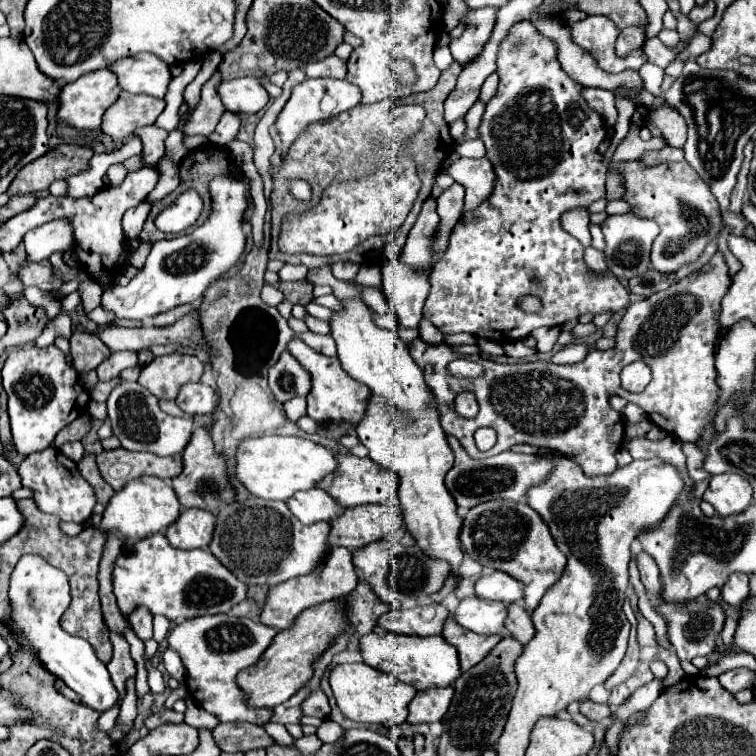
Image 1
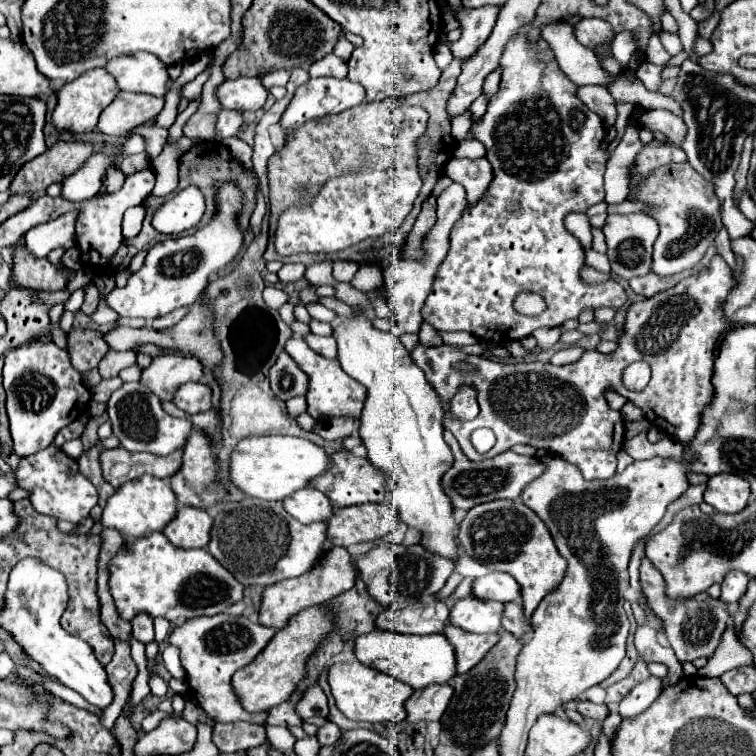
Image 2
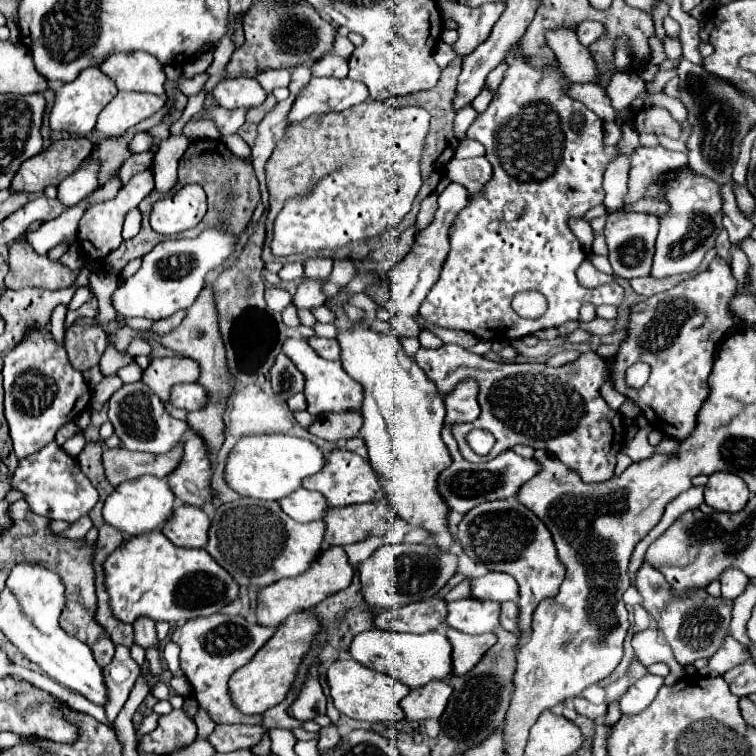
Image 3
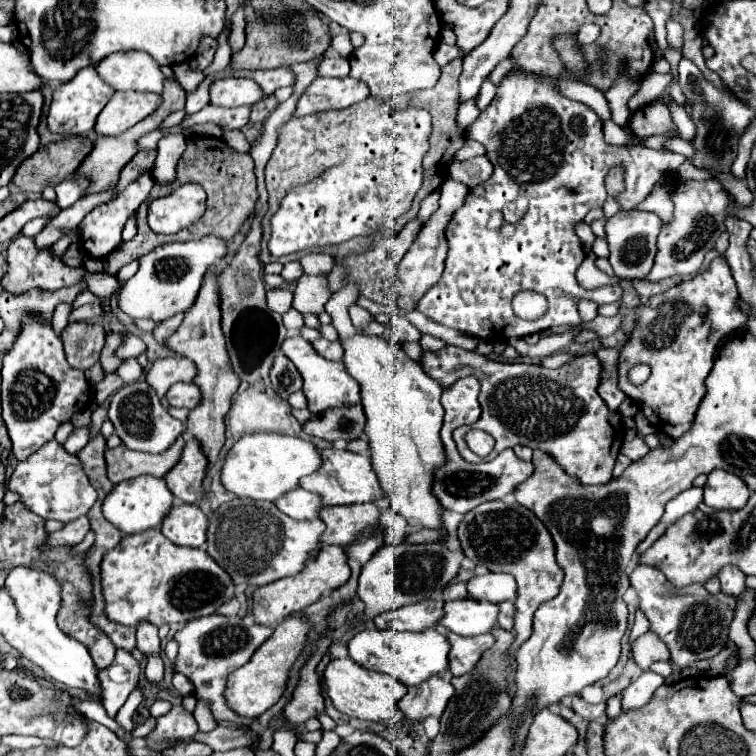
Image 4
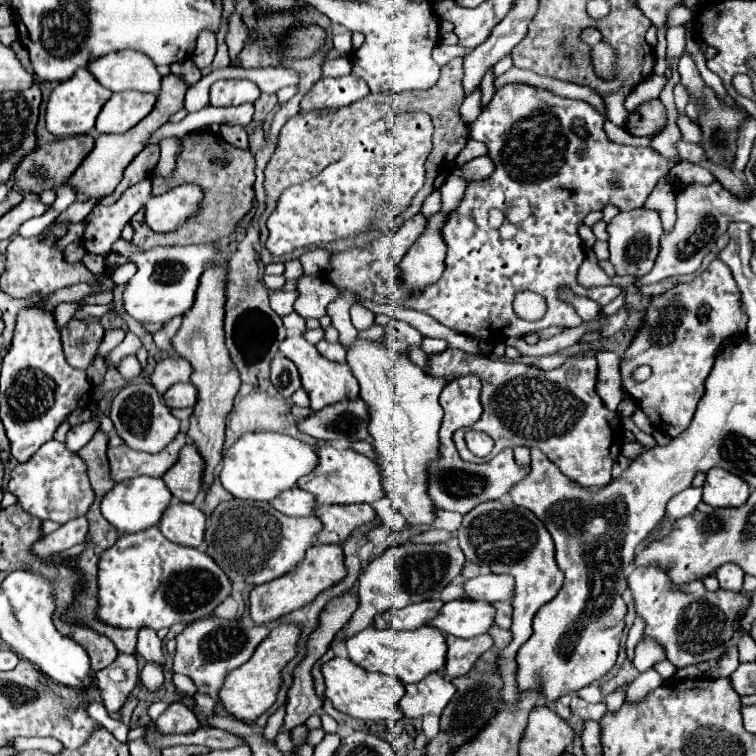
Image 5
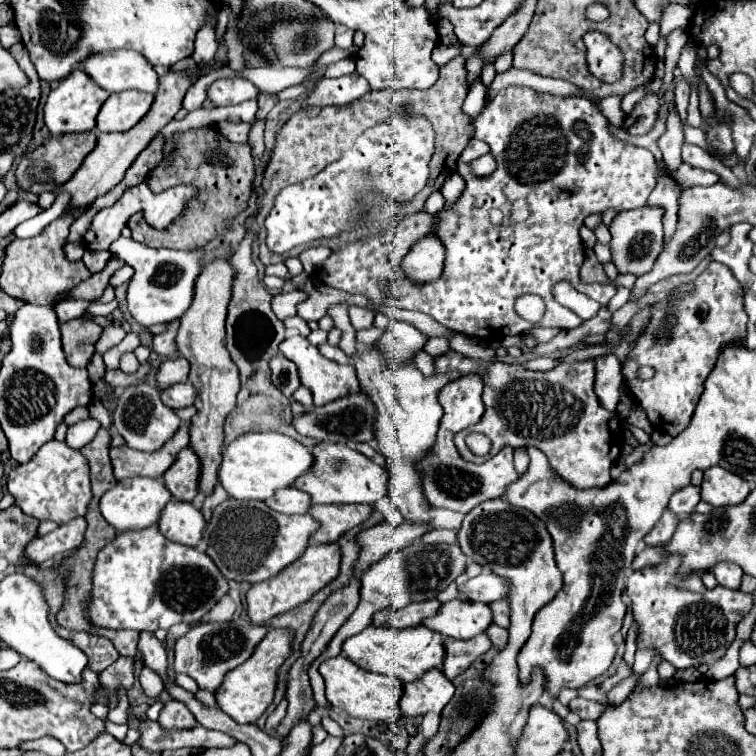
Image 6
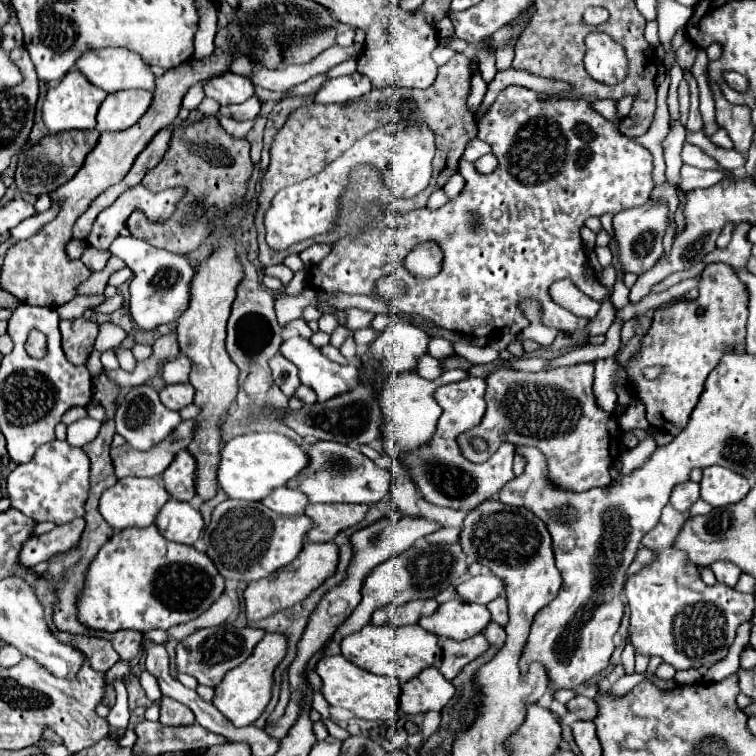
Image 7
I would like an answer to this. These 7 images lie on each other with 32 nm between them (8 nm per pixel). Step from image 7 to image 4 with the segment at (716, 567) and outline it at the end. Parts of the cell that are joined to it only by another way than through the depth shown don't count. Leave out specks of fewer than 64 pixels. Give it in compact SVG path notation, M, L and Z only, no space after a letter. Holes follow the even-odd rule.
M722 568L720 570L720 584L722 584L722 592L728 592L732 596L740 596L744 592L744 572L740 572L740 568Z

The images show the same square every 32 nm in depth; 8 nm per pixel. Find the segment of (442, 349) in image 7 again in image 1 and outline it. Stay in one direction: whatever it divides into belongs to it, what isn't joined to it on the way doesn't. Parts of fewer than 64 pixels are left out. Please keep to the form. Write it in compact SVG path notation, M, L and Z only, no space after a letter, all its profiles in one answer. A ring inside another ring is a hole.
M422 318L420 326L418 326L418 332L420 332L420 338L426 342L426 344L440 344L444 340L444 334L434 326L430 324L428 320Z

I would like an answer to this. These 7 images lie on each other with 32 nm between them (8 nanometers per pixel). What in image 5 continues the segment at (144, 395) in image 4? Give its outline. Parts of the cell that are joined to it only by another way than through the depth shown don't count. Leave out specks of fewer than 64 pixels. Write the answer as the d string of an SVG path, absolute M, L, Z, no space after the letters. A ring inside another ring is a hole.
M132 382L124 386L112 400L110 418L118 426L118 434L124 436L126 446L142 452L160 452L180 430L180 420L172 416L170 408L164 406L156 388L152 388L148 382Z

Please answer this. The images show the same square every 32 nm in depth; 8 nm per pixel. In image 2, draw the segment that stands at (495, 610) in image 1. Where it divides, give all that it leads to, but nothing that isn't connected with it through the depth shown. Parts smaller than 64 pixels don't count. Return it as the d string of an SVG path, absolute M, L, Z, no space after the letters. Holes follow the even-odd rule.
M462 598L450 608L448 622L458 626L466 632L484 634L484 632L498 632L500 618L502 618L502 602L480 600L480 598Z

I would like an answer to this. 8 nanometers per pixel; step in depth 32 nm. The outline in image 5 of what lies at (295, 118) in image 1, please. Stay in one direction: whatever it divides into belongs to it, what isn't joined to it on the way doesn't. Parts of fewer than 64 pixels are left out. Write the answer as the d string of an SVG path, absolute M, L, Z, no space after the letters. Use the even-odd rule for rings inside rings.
M342 76L342 78L320 78L312 90L300 102L300 110L322 110L322 108L342 108L370 92L368 84L358 76Z

